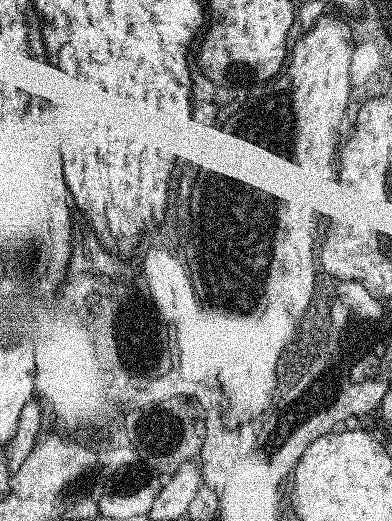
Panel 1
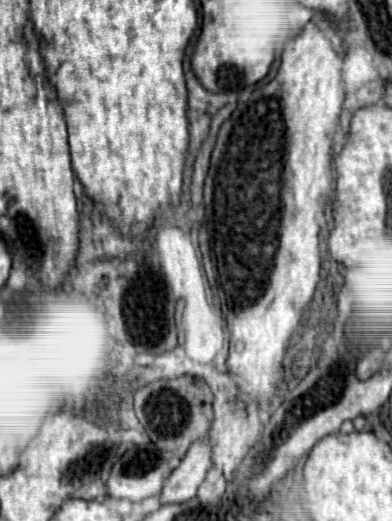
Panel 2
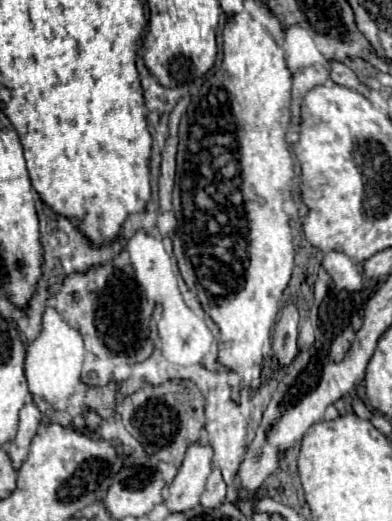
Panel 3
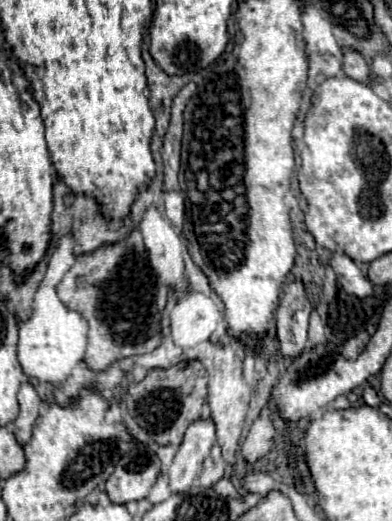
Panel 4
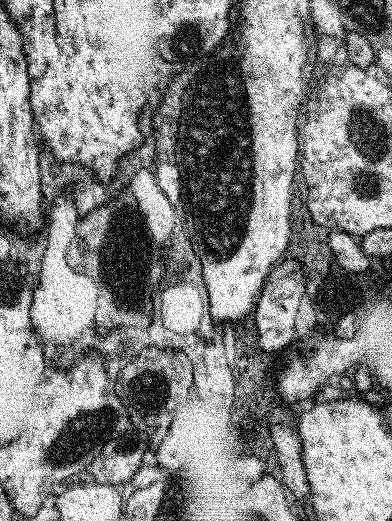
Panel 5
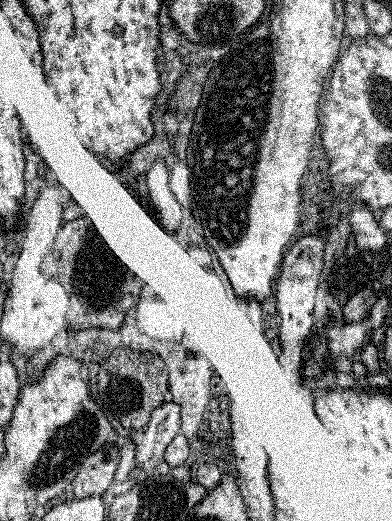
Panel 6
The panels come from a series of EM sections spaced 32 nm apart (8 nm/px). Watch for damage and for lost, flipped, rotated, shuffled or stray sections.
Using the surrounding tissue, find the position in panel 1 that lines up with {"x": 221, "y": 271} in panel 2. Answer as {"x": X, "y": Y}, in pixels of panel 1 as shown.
{"x": 212, "y": 285}

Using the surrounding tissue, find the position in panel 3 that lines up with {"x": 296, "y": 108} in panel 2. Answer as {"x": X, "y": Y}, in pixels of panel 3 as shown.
{"x": 242, "y": 100}

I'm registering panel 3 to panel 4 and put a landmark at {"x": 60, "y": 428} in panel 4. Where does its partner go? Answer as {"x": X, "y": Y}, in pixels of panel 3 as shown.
{"x": 58, "y": 443}

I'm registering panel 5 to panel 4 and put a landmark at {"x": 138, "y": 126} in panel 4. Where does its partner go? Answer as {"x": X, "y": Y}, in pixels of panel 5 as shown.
{"x": 130, "y": 103}

